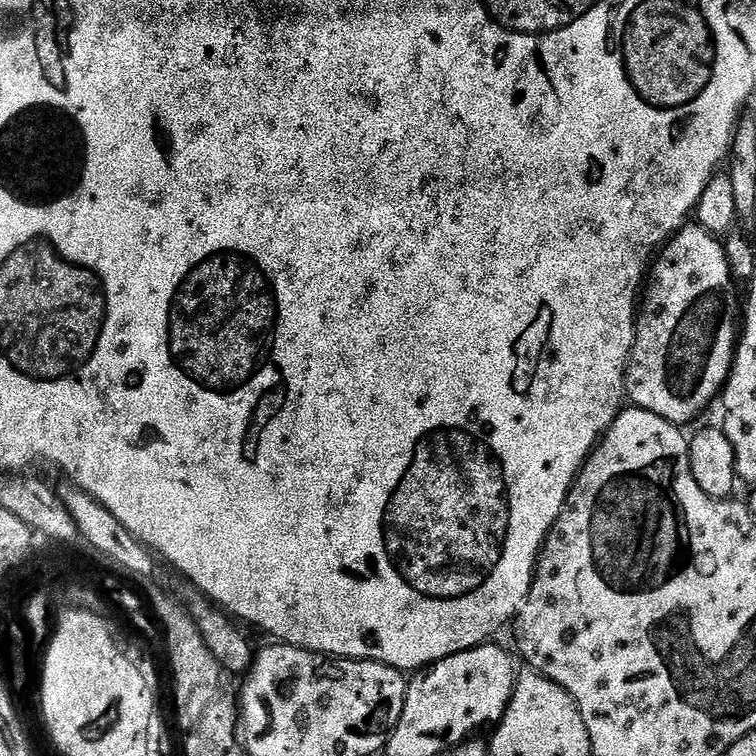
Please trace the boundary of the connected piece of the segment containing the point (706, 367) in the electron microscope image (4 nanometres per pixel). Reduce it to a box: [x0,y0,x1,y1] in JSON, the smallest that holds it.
[624,222,742,426]

